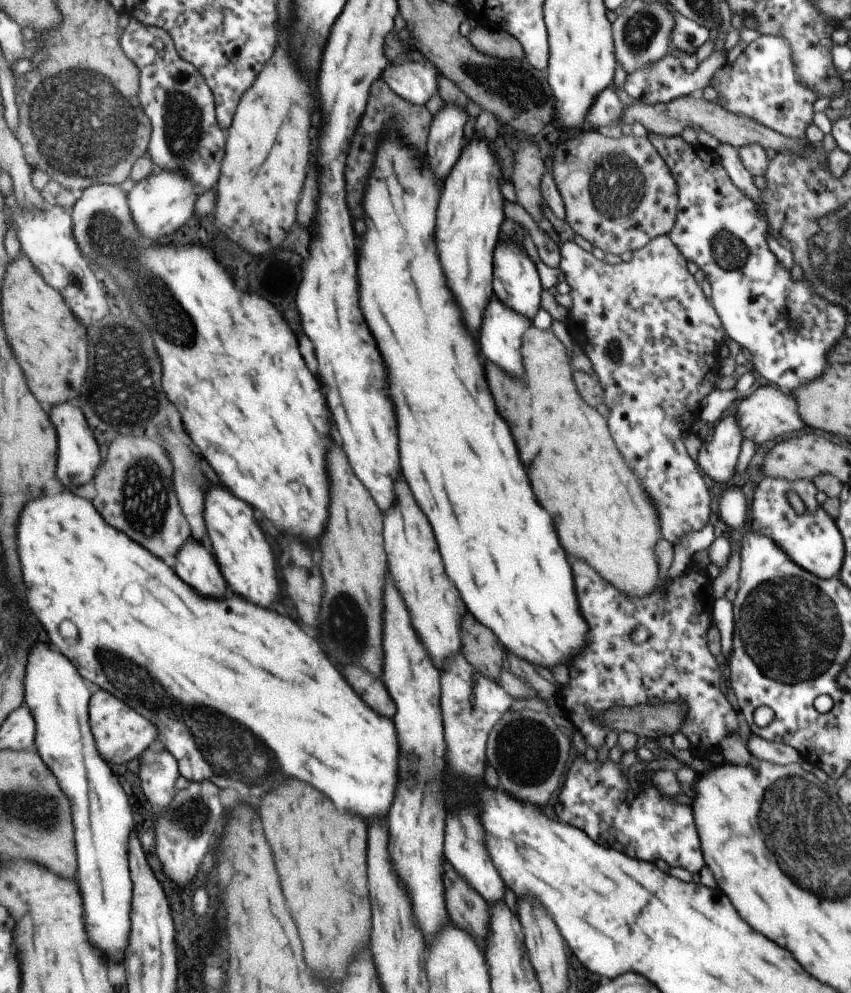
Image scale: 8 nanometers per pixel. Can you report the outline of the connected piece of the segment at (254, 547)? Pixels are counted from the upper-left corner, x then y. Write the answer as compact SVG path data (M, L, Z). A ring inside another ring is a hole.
M209 484L205 520L208 521L209 538L216 551L216 560L221 564L227 582L249 602L259 606L271 606L279 594L275 566L277 558L265 532L257 524L253 506L245 504L245 500L237 498L231 490L217 484Z

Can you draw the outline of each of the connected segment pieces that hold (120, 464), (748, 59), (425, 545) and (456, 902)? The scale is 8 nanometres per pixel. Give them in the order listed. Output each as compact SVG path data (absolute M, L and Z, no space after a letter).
M121 436L109 445L108 455L94 480L97 495L92 500L105 520L115 528L125 530L133 540L141 542L145 548L161 558L180 554L192 539L189 520L177 500L173 484L173 464L163 448L163 443L155 437Z
M773 34L760 35L749 42L731 64L724 63L711 74L709 84L717 93L717 102L727 112L742 113L753 122L791 139L804 139L803 130L811 122L815 92L798 79L793 50L788 41Z
M397 480L397 508L391 508L385 512L385 552L389 552L389 572L391 572L391 582L401 592L401 598L405 604L409 604L409 616L413 616L413 628L417 628L417 636L421 636L421 642L425 648L429 648L429 656L433 658L433 664L437 664L439 670L445 666L447 656L457 656L462 647L459 632L459 618L465 612L465 606L459 598L457 588L449 582L449 578L443 572L443 564L433 540L431 526L423 512L417 508L413 496L409 494L409 488L405 480Z
M445 862L445 900L449 900L449 918L459 928L465 928L477 940L487 934L487 906L481 896Z

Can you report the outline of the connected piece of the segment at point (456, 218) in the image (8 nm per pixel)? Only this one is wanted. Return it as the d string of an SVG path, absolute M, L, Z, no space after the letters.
M474 136L465 144L460 159L443 180L445 192L441 192L441 208L437 208L437 250L441 252L441 264L445 264L445 276L449 276L449 288L453 288L457 304L461 304L465 326L473 336L477 336L481 314L484 316L494 295L493 253L503 222L500 162L488 143Z

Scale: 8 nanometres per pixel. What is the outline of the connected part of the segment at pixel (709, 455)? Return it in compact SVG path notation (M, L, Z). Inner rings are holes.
M735 414L716 421L710 436L702 440L697 461L705 470L705 475L713 480L716 489L725 487L733 480L743 440L735 422Z

